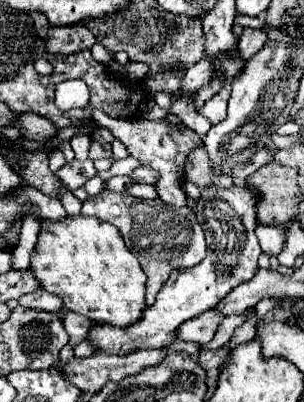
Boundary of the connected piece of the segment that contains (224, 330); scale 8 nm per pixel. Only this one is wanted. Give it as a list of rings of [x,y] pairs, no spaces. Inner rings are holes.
[[[253,309],[252,311],[248,312],[247,315],[237,313],[224,318],[222,324],[220,324],[218,331],[214,336],[214,339],[210,341],[208,344],[202,344],[201,351],[214,350],[227,344],[230,341],[234,331],[238,327],[240,327],[244,322],[252,319],[255,316],[255,314],[256,310]]]

